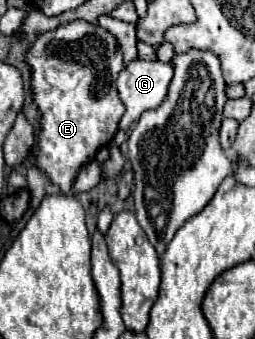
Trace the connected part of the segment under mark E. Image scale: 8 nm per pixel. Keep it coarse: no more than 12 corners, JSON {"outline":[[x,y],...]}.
{"outline":[[75,20],[27,50],[37,144],[69,194],[125,112],[121,50]]}

